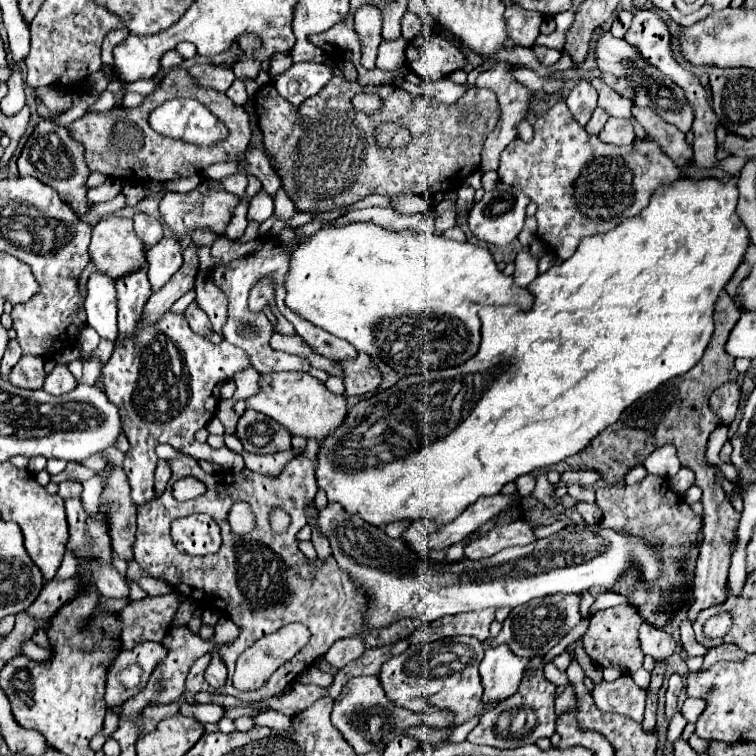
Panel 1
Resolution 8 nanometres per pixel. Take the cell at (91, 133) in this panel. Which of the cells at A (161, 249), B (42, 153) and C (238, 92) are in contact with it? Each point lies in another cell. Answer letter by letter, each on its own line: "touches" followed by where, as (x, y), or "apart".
A: apart
B: touches (82, 146)
C: touches (232, 101)

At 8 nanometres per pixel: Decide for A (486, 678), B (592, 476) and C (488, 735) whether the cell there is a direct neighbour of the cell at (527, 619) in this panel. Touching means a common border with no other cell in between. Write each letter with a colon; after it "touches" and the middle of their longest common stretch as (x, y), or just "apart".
A: touches (510, 649)
B: apart
C: touches (536, 655)

